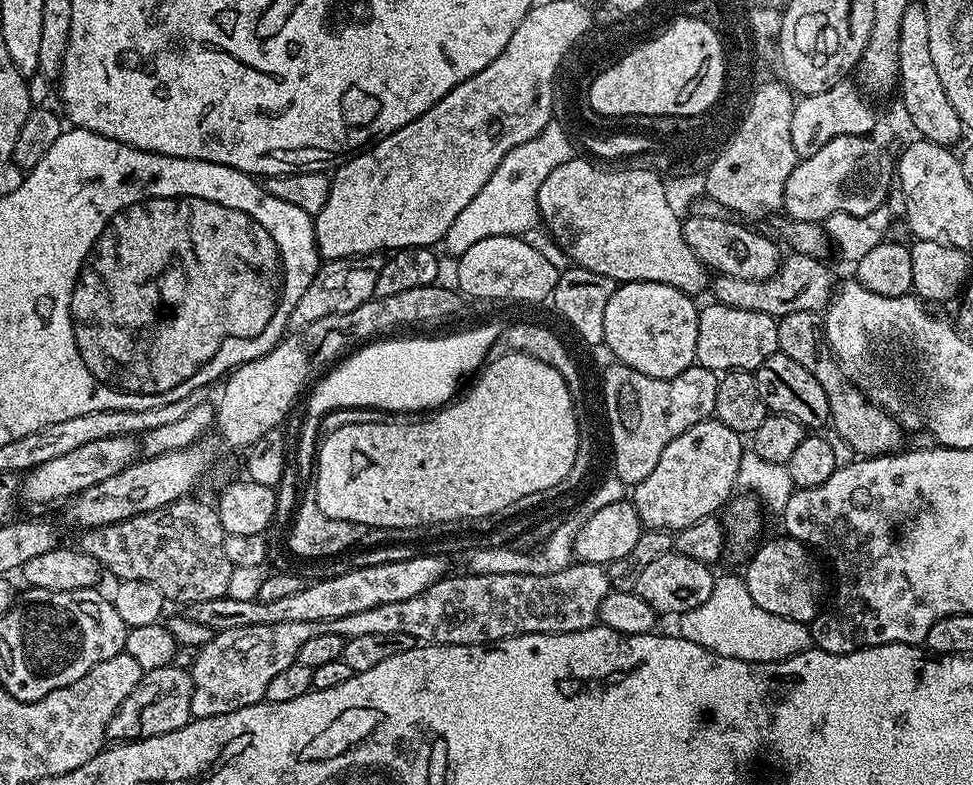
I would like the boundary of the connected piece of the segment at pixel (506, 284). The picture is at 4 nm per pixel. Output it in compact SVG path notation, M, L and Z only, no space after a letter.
M495 236L482 238L482 242L474 242L466 254L462 254L455 261L456 281L455 287L465 297L473 296L476 300L517 300L520 304L536 304L540 296L536 293L536 259L540 252L532 244L527 244L527 239L519 236Z

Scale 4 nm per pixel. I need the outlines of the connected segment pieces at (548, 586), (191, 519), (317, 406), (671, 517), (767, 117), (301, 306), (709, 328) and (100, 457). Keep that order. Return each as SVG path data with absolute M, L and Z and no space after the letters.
M573 562L569 564L566 570L562 570L558 574L463 574L464 576L455 576L449 574L443 576L438 582L434 582L434 586L430 586L426 590L422 590L422 594L414 594L414 598L405 598L402 602L386 602L386 606L373 606L370 610L358 610L358 614L346 614L346 618L338 618L337 620L323 620L322 622L274 622L266 626L238 626L238 630L222 630L216 632L210 642L203 644L195 653L192 666L192 685L194 686L194 694L190 698L190 710L195 719L210 718L218 714L230 714L234 710L242 710L251 704L258 704L264 700L266 694L266 686L270 686L270 681L279 674L280 671L286 670L286 666L296 663L298 658L298 650L302 650L310 638L314 638L314 634L338 634L345 638L359 638L365 634L410 634L410 638L414 638L420 644L487 644L490 645L495 640L505 640L511 636L521 636L522 634L534 634L535 632L577 632L578 630L586 630L593 627L599 621L598 606L602 606L602 598L606 598L606 594L610 591L608 583L608 570L602 564L582 564Z
M185 498L173 504L162 506L158 510L150 510L146 514L138 514L129 520L117 524L107 524L104 528L90 528L83 533L78 548L86 555L92 555L107 572L113 572L117 581L141 580L150 582L162 590L165 601L181 606L206 602L214 598L228 595L232 563L226 558L224 545L225 533L222 522L218 518L215 507L211 503L203 504L200 500Z
M476 324L473 328L464 328L449 336L432 336L429 340L423 340L420 336L413 340L380 338L357 348L321 376L307 393L308 413L304 416L304 429L300 432L296 448L294 444L294 467L300 473L301 481L313 479L318 451L315 428L327 412L336 412L339 408L381 408L384 412L408 412L404 414L435 410L457 395L463 376L471 377L489 359L488 351L497 347L501 331L501 325Z
M715 418L698 422L698 426L690 426L686 434L678 434L678 438L662 450L658 466L654 466L654 470L650 470L650 474L646 474L646 478L631 489L630 499L638 510L641 525L645 529L661 528L675 534L698 522L698 518L717 515L737 491L738 462L742 462L742 454L746 450L745 441L743 444L740 440L743 440L741 433L730 430L730 426Z
M783 84L760 89L753 104L752 116L748 117L747 124L740 129L731 148L720 156L719 163L712 168L706 190L707 198L737 212L732 213L737 217L749 221L756 220L759 216L768 216L771 212L779 213L783 209L786 178L790 178L798 163L794 142L790 138L790 122L794 118L796 103L792 89L784 92Z
M380 254L371 256L351 256L349 260L329 260L321 263L316 277L306 286L306 294L298 298L298 306L290 313L288 332L301 332L310 326L310 322L318 322L318 318L330 318L330 314L346 314L362 306L362 302L376 296L378 274L382 270L385 257Z
M709 302L699 309L698 318L698 346L696 347L696 364L710 371L723 374L726 372L750 372L755 373L766 358L770 358L778 350L778 320L770 314L762 314L754 310L742 310L734 306Z
M134 436L118 438L98 438L98 442L85 442L78 450L70 450L70 454L62 454L50 462L42 462L42 466L33 468L22 480L22 496L32 504L52 504L55 500L67 502L82 490L90 490L90 486L98 486L98 482L106 482L106 478L114 478L114 474L122 474L138 459L138 440Z

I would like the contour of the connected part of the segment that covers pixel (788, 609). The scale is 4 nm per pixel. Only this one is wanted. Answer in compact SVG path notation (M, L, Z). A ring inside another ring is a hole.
M780 534L777 540L766 540L746 561L748 569L744 572L743 591L748 592L762 610L811 625L812 619L821 611L820 595L824 592L824 576L816 565L817 557L787 534Z

